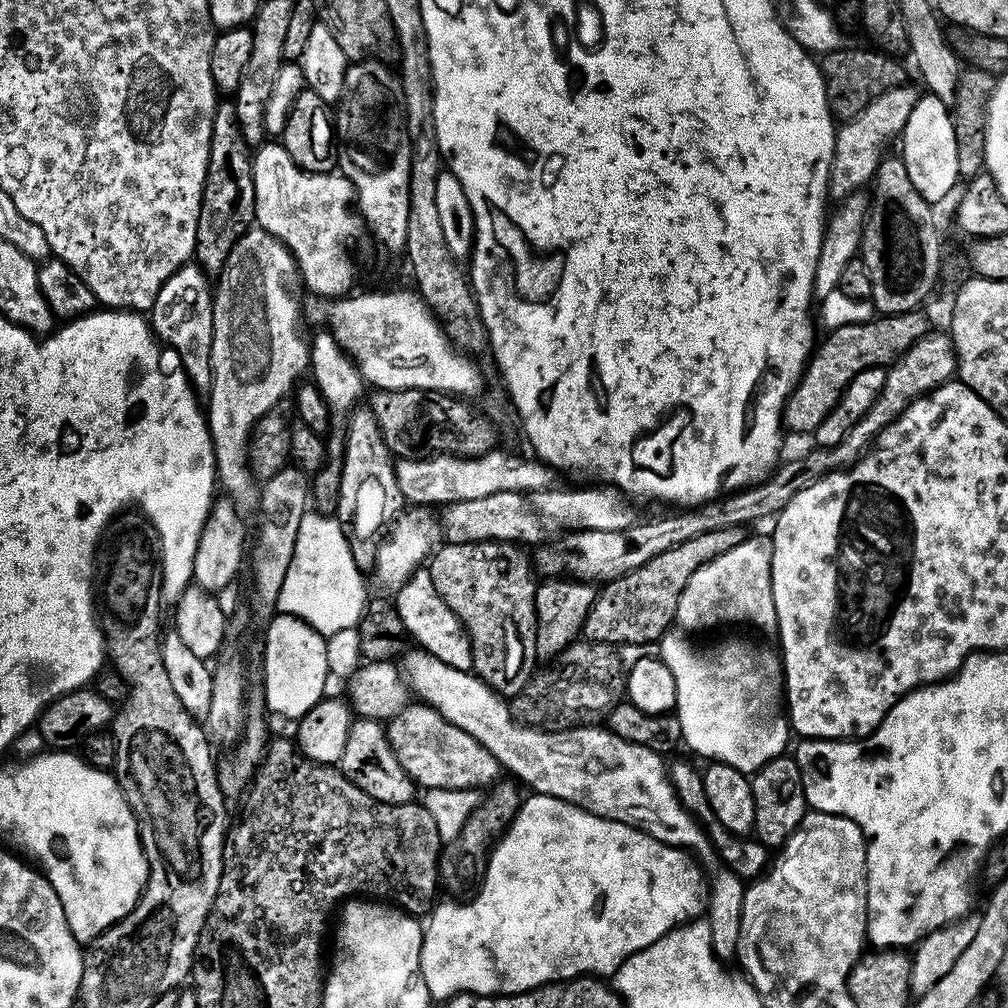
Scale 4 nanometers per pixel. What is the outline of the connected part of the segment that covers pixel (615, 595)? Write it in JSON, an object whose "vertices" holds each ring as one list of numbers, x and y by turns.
{"vertices":[[741,525,706,530,706,534,689,538,687,542,682,542,682,546,670,546,670,550,658,554,658,558,650,558,650,562,638,566,632,572,607,581,597,591,590,614,586,614,583,639,613,646,657,643,667,633,664,631,673,627,678,598,682,590,686,590,686,582,690,582,694,570,726,554,726,550,734,550,734,546,738,546,744,539,746,532]]}

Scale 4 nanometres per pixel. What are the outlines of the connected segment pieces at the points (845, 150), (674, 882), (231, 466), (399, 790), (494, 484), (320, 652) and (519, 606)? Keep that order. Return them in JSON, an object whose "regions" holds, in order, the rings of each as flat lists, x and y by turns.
{"regions":[[[901,82,894,88,887,88,878,98,871,100,866,107,852,120,845,120,836,129,836,145,834,146,834,162,832,163,832,179,830,192,833,197,845,198,863,189,863,184,873,179,876,167,885,155,884,143,895,141,903,133,904,124,908,121,908,112,914,110,920,92,907,88]],[[539,794,529,797,529,800,527,797,521,803,502,835,491,845,476,897,469,904,455,904,452,900,446,901,445,904,437,903,427,917,420,969,426,982,426,990,433,1001,449,1000,460,992,472,992,476,996,513,996,519,992,529,992,532,988,540,988,543,984,553,984,556,980,572,980,575,976,608,978,616,973,631,955,658,942,673,928,696,920,705,911,706,876,704,880,704,872,699,868,701,865,685,849,663,844,658,838,646,834,642,828,632,828,617,820,590,814,562,798]],[[253,226,244,232,238,238,238,242,234,242,234,246,230,250,230,254,224,263,224,269,218,274,220,281,215,281,214,295,212,298,212,305,214,306,214,318,212,319,212,387,207,389,206,396,208,396,208,404,206,400,206,419,208,422,208,433,212,438,212,448,215,454,215,466,217,483,219,487,228,492,226,493,233,503,239,508,255,509,259,503,258,488,256,481,253,477,253,472,249,467,247,459,247,446,249,445,249,438,253,435,256,423,258,423,271,408,277,407,281,402,280,399,284,395,293,391,294,385,301,379,300,375,305,374,306,369,309,367,309,351,310,344,307,339,305,341,300,337,300,308,296,305,296,300,292,297,292,292,288,289,288,280,284,277,284,272,293,271,294,261,292,253,288,251,285,244,278,238,274,238,259,226]],[[353,719,338,767,345,778,358,786,358,790,366,790,366,794,378,798,378,802,410,804,415,797,412,795,418,792,417,785,412,783,406,770,402,770,402,762,398,762,390,746,385,725,378,720]],[[495,448,476,457,460,457,442,455,419,457,417,459,399,459,394,466,394,476,397,476,397,488,408,500,407,503,416,506,447,506,456,501,470,501,484,498,487,494,500,492,543,491,553,485,554,476,551,469,543,461,531,458,526,460,508,454,502,448]],[[277,613,267,623,264,638,264,696,276,714,297,720,323,699,329,683,326,638,299,616]],[[479,540,473,544,441,543,433,551,426,567,434,582,434,590,450,606,460,619,464,633,472,643,471,671,479,676,483,684,489,684,502,697,516,698,528,684,528,679,537,671,536,659,536,611,534,594,538,583,534,575,534,564,523,547,515,542,502,540]]]}

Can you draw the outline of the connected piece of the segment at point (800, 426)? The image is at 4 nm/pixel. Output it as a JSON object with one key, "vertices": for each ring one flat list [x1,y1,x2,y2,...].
{"vertices":[[913,310,884,314,879,318,831,329,826,335,828,337,821,344,819,341,815,345,812,355,808,357,808,365,800,375,800,381,784,404,783,427,792,432,815,433,818,422,830,414,846,386,850,386,854,374,862,374,862,370,867,368,895,364,903,352,914,346,914,342,929,335,928,320,922,313]]}

